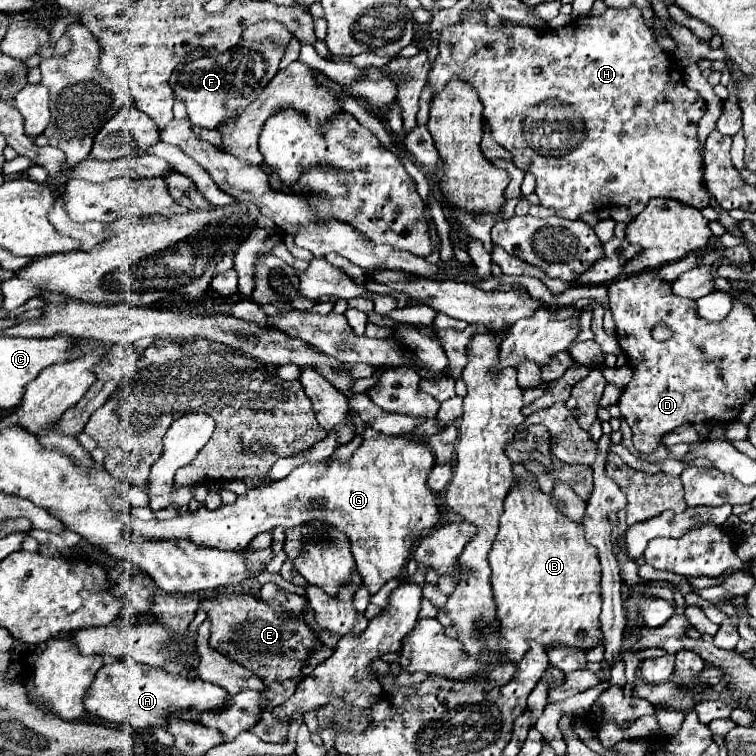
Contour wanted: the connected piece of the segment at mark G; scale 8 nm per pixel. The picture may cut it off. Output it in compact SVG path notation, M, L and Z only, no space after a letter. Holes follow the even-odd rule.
M381 434L365 438L349 462L307 462L295 468L287 478L271 486L249 488L247 494L239 496L233 504L221 502L215 510L201 506L195 514L187 510L183 516L151 522L139 520L131 512L119 512L119 516L125 522L125 536L149 540L189 538L199 546L217 550L245 550L257 534L275 526L293 528L311 520L327 520L351 538L351 552L363 586L373 596L389 580L401 578L413 546L439 526L435 494L427 486L433 464L435 460L427 444L405 436ZM311 500L323 500L325 508L307 510Z

